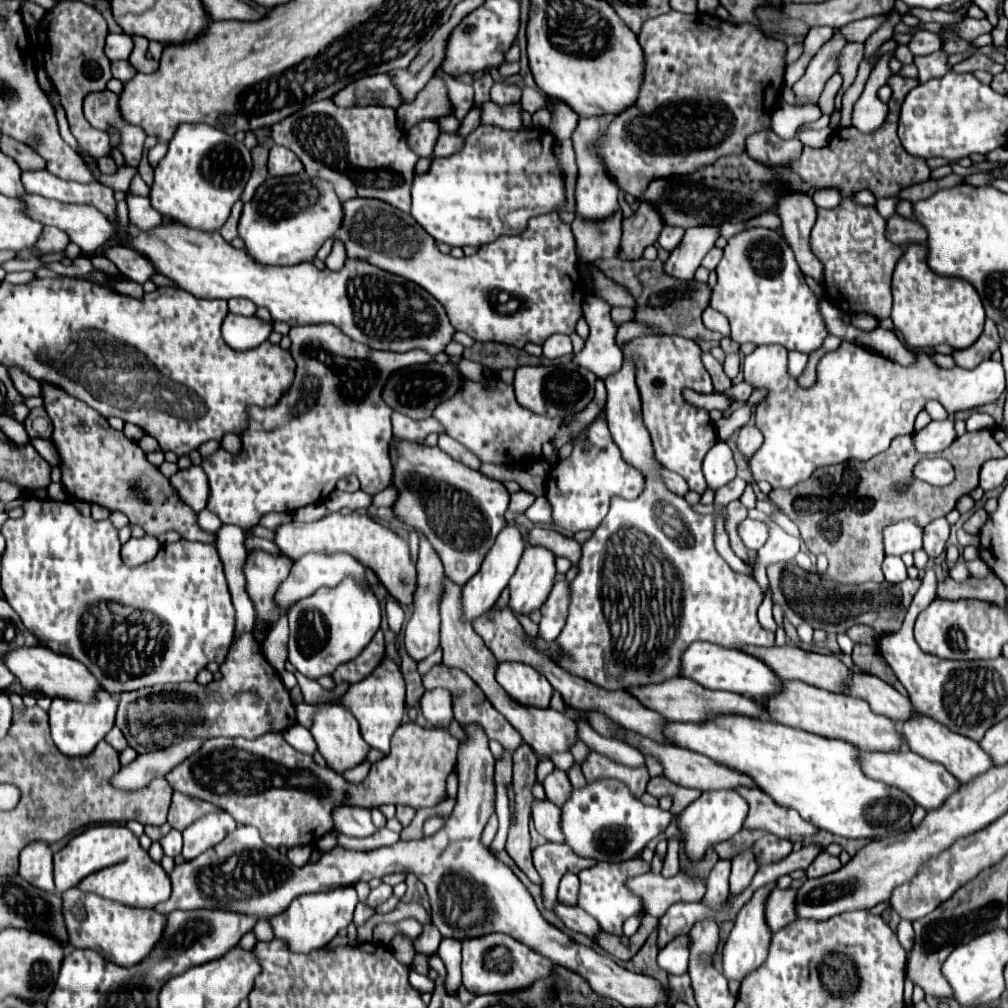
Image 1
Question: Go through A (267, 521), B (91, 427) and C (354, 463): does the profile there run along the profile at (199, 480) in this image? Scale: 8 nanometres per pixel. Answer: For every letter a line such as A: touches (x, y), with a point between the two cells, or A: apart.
A: apart
B: touches (180, 497)
C: touches (208, 484)

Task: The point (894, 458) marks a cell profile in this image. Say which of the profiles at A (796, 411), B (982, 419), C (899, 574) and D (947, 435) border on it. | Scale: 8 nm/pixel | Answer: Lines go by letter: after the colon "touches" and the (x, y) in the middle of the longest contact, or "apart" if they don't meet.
A: touches (841, 462)
B: touches (980, 429)
C: touches (881, 569)
D: touches (912, 444)

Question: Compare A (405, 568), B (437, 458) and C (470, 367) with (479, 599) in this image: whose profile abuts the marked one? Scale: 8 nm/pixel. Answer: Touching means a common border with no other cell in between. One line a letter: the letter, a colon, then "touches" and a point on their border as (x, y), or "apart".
A: apart
B: touches (483, 558)
C: apart

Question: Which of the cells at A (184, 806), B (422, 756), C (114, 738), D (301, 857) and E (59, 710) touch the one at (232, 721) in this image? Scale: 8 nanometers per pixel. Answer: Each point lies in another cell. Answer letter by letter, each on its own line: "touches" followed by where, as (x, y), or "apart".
A: apart
B: touches (244, 737)
C: touches (122, 734)
D: apart
E: touches (116, 710)

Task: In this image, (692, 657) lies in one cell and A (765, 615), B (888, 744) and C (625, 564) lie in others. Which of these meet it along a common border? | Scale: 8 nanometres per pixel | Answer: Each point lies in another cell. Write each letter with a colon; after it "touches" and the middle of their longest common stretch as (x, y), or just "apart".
A: apart
B: touches (773, 695)
C: touches (705, 641)

